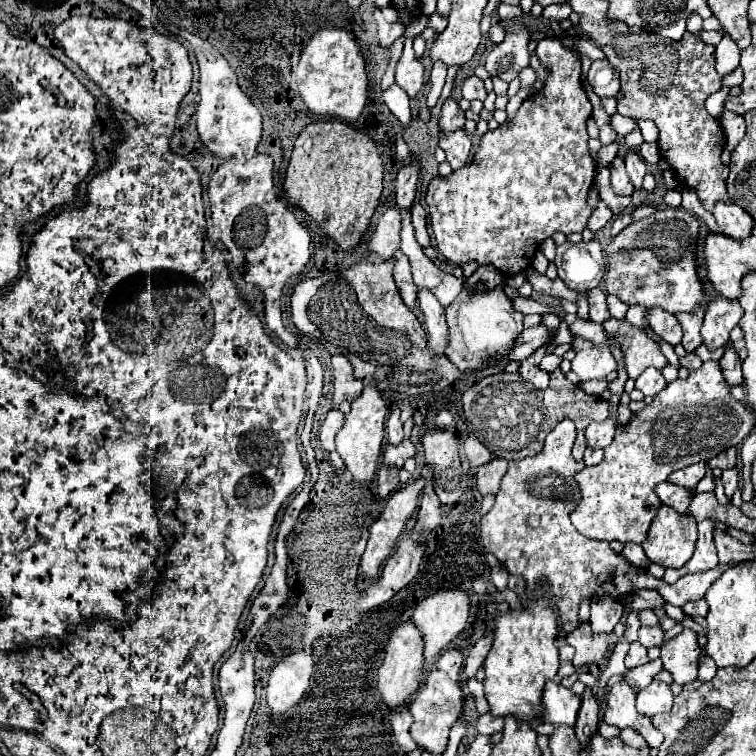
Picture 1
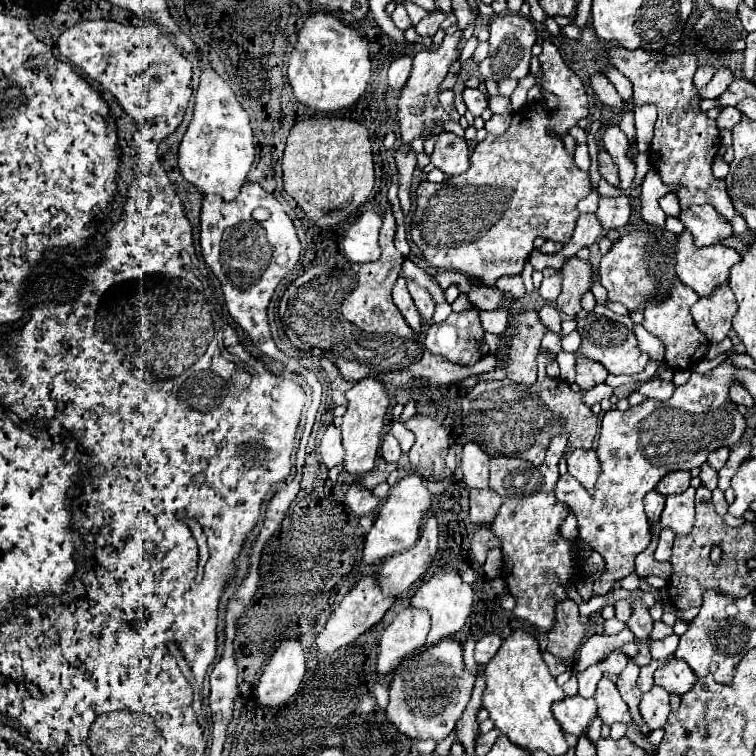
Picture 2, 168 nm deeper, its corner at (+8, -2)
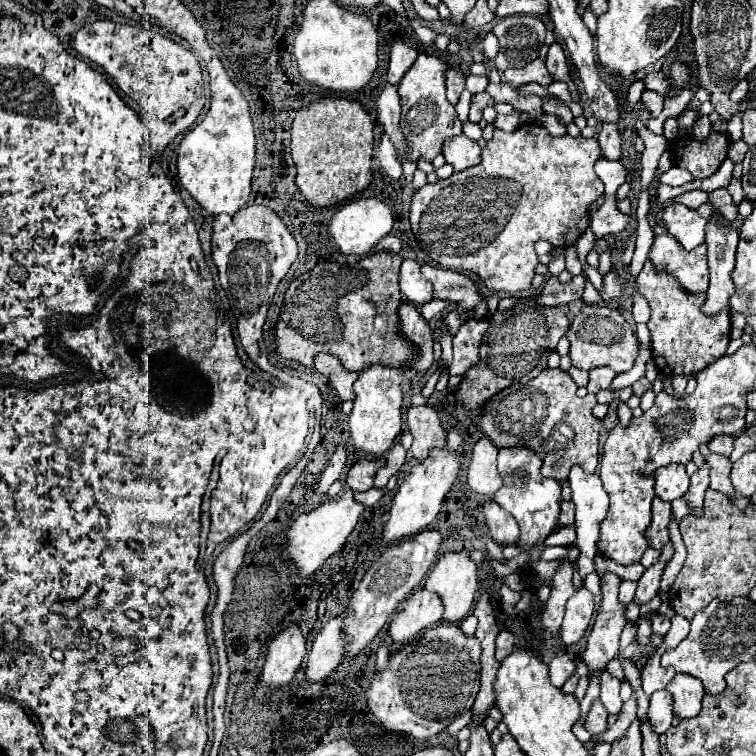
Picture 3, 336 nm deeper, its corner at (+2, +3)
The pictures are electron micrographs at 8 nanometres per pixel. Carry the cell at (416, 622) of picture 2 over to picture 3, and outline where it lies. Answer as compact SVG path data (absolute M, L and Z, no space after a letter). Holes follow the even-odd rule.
M426 588L416 590L404 600L402 608L392 618L388 634L396 644L408 644L424 630L436 626L442 620L442 614L444 604L438 594Z

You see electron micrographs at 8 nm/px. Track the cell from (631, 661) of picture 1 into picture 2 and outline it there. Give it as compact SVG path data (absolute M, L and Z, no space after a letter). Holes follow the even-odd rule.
M630 657L626 669L618 675L616 685L618 685L618 689L620 689L622 699L624 699L624 701L628 703L628 707L630 707L632 719L640 725L640 729L644 729L646 735L650 735L652 729L648 729L648 725L644 725L644 721L640 721L640 713L638 713L638 703L640 703L640 695L642 695L640 689L636 687L636 679L638 679L638 675L640 675L640 665L636 665L634 659Z

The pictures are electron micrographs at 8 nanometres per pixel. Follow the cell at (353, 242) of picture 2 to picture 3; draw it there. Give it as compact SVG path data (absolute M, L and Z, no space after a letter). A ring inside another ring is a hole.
M356 198L346 202L328 222L328 232L336 242L336 248L342 254L354 254L354 256L366 256L374 250L380 238L388 236L394 224L394 214L392 210L376 200L376 198Z

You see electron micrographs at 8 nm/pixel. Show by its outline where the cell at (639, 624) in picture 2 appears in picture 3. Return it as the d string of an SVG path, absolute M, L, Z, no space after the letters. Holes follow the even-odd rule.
M668 542L668 544L662 548L662 552L660 552L658 562L656 562L654 566L646 568L646 572L644 572L642 578L638 580L638 590L636 590L636 596L634 596L634 600L636 600L638 604L646 604L648 600L652 600L652 598L656 596L656 592L658 592L658 588L660 588L662 572L664 572L664 568L668 566L668 562L672 560L672 556L674 556L674 546L672 546L672 542Z

